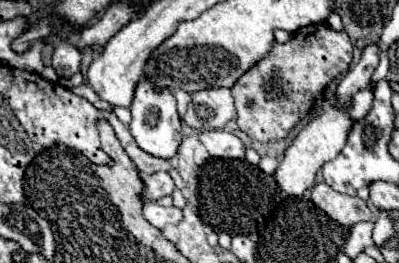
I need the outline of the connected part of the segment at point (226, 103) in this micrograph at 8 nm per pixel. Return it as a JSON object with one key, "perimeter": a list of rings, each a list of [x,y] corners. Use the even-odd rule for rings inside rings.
{"perimeter":[[[225,87],[205,89],[191,95],[191,105],[183,121],[201,131],[201,129],[223,129],[223,125],[235,119],[237,111],[233,105],[231,91]]]}

